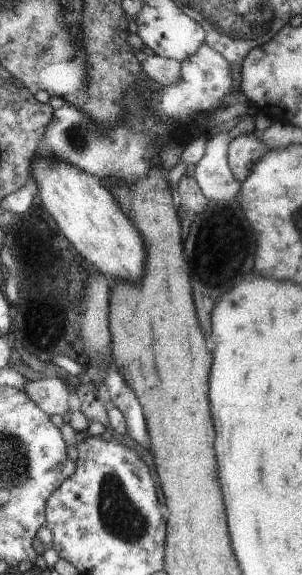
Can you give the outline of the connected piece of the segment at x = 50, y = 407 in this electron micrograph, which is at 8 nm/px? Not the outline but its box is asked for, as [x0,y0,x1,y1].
[21,375,67,417]

